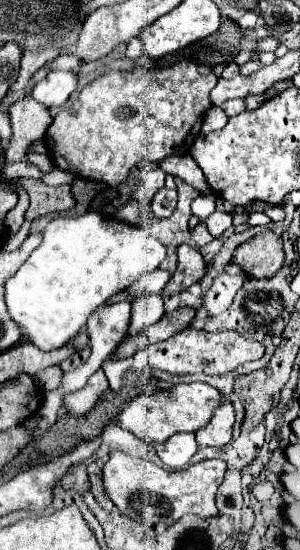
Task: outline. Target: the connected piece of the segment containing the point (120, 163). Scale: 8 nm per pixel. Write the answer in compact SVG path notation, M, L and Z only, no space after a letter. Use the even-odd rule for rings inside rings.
M191 60L179 62L173 68L151 72L149 68L135 68L133 72L109 72L95 82L87 84L71 110L61 110L47 130L45 146L55 168L71 172L81 178L119 186L129 170L141 160L161 162L173 154L185 154L201 132L203 118L211 108L209 92L215 88L217 76L209 66Z

